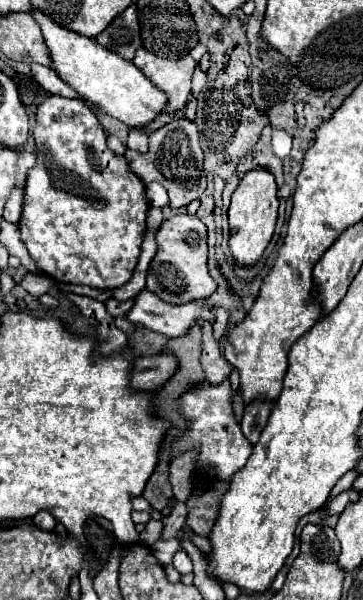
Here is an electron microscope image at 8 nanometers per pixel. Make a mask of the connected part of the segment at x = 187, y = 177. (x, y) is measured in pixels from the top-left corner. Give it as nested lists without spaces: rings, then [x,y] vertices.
[[[174,119],[168,125],[160,127],[158,131],[152,131],[148,135],[148,153],[140,155],[132,149],[126,151],[126,161],[130,169],[142,177],[144,183],[156,181],[160,183],[170,197],[170,207],[178,209],[182,205],[188,205],[194,199],[200,199],[200,195],[206,189],[206,175],[202,171],[202,147],[200,147],[200,133],[196,123],[188,119]]]

